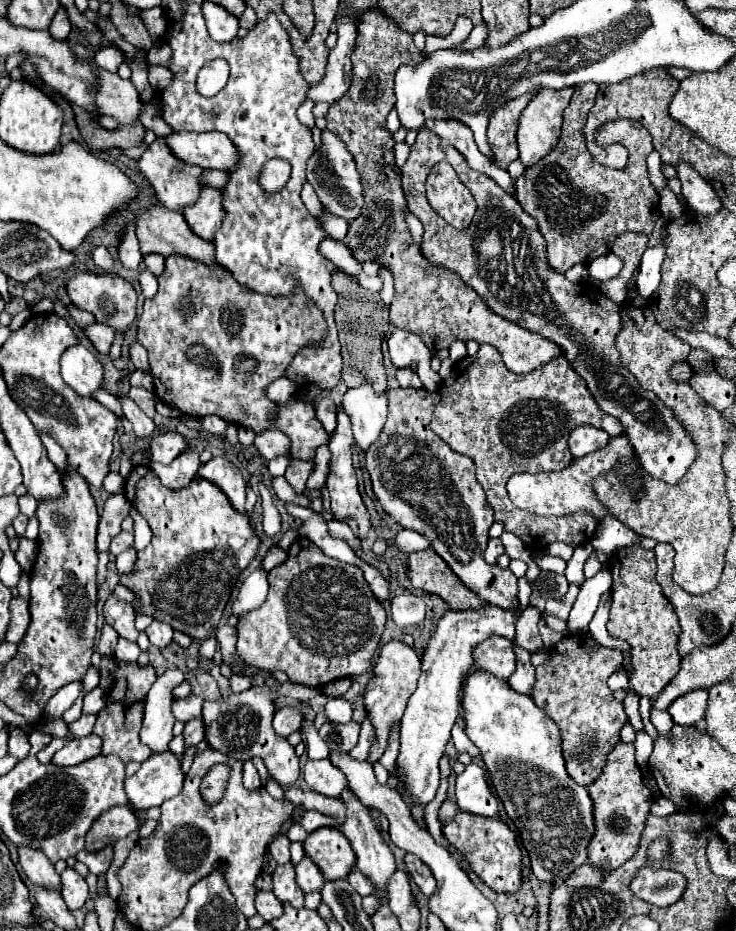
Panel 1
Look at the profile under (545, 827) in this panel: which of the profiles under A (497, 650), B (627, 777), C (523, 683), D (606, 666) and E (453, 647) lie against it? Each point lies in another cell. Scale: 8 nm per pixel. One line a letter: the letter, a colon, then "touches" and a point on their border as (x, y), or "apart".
A: touches (491, 674)
B: touches (594, 822)
C: touches (517, 691)
D: touches (561, 742)
E: touches (461, 692)

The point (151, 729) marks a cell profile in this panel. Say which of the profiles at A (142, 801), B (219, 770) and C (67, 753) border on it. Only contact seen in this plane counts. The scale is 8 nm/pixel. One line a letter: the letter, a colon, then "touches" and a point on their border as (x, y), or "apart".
A: touches (159, 752)
B: apart
C: apart

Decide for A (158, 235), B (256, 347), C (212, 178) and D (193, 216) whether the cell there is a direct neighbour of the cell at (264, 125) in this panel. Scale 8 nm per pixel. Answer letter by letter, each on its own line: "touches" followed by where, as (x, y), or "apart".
A: touches (215, 254)
B: touches (284, 295)
C: touches (228, 181)
D: touches (224, 216)

